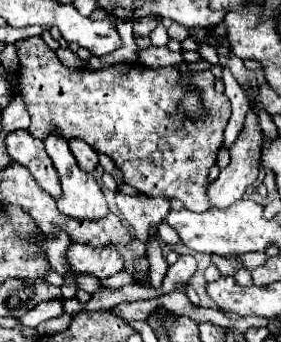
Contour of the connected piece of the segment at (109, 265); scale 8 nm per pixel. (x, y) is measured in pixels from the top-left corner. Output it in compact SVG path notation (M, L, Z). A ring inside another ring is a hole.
M72 244L70 250L66 250L66 260L74 274L96 274L96 278L112 276L124 268L116 246L92 248L86 244Z

